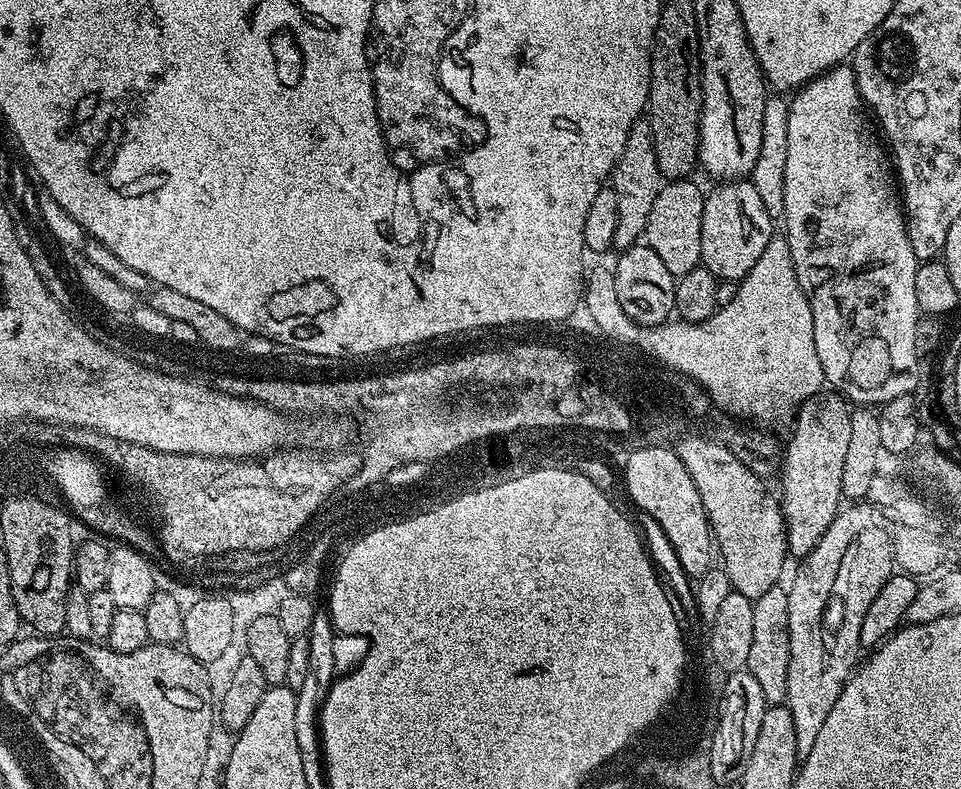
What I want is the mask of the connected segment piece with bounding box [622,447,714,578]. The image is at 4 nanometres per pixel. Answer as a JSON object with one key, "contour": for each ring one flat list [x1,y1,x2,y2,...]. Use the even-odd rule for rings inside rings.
{"contour":[[671,447,640,448,630,453,624,464,622,484,628,487,628,496,637,504,635,507,650,514,650,518,662,526,662,534,666,534,684,573,689,578,705,576,714,564,714,537,698,486,694,486,686,466,675,451]]}

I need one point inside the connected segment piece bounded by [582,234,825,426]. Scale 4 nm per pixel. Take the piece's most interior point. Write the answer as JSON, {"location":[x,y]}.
{"location":[755,358]}

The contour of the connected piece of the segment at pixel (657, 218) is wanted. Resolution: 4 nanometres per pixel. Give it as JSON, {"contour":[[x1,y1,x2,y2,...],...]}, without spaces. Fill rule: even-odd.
{"contour":[[672,178,661,187,658,198,650,210,643,239,662,258,666,270,674,278,690,274,690,270,701,267,702,254,702,210,704,209,705,189,700,189,692,178]]}

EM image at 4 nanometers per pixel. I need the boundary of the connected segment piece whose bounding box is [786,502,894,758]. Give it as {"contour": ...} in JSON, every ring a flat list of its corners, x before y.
{"contour":[[856,502,851,506,853,508,845,507,837,513,812,552,799,561,800,569,792,584,787,585,790,598,790,678,786,678,786,706,794,718,794,738,798,738,800,758,810,754,830,709,834,702,838,702,838,694,842,694,844,683,852,677,862,656,862,618,866,618,870,602,878,598,878,590,882,590,894,574,893,542,885,527,881,527,879,511,868,502]]}

